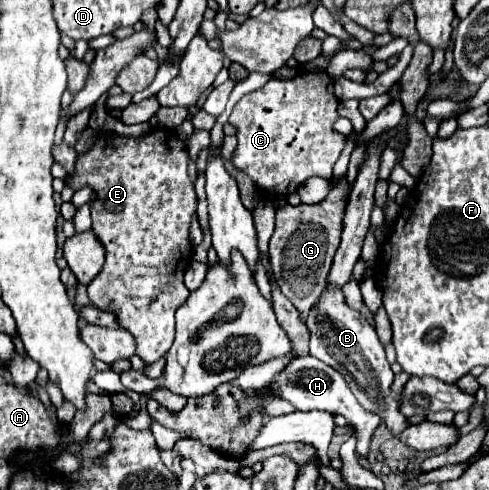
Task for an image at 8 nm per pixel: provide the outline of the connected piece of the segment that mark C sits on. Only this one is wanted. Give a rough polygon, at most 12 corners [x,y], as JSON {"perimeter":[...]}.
{"perimeter":[[326,73],[272,79],[228,123],[276,199],[332,177],[346,137]]}

